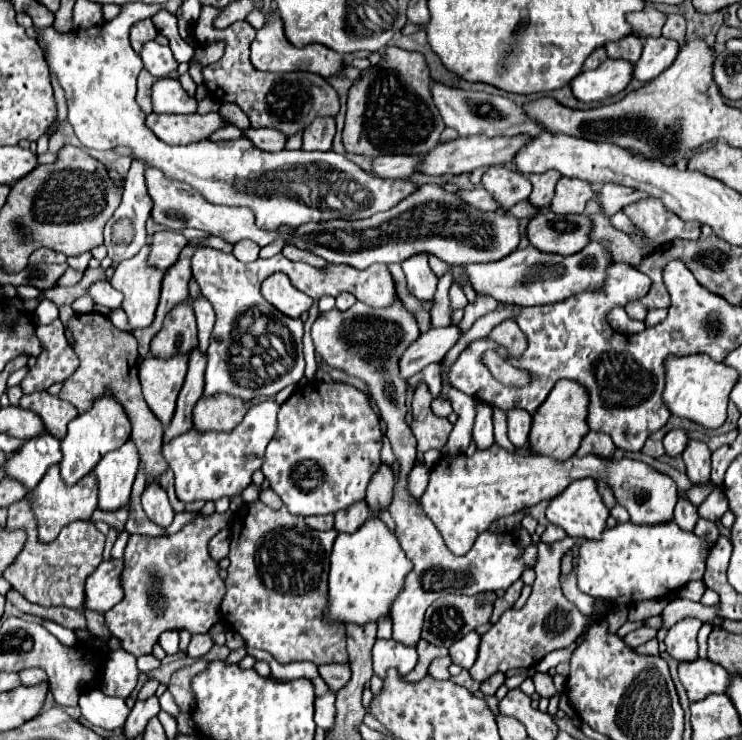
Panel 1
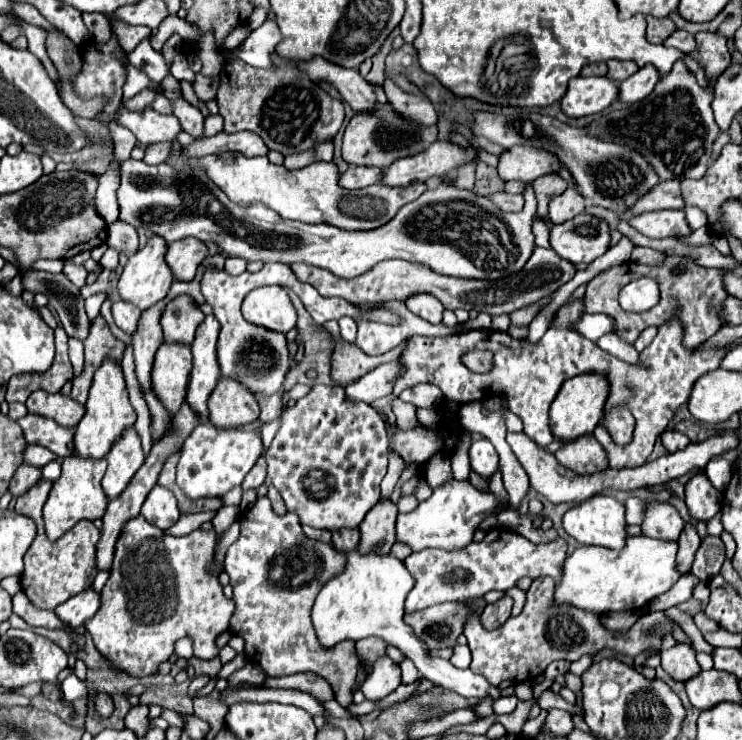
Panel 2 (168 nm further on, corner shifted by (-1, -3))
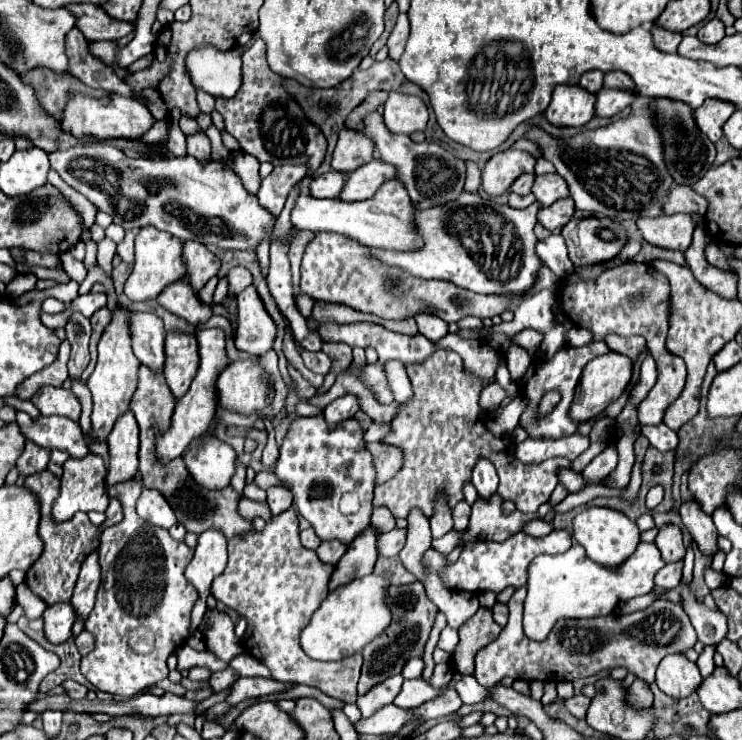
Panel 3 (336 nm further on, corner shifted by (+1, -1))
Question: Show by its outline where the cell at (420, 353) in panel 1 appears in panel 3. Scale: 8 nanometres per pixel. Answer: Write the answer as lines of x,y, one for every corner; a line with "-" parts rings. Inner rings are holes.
344,395
336,401
332,401
326,409
324,409
324,417
328,421
330,427
334,427
336,423
356,415
360,411
360,399
356,395

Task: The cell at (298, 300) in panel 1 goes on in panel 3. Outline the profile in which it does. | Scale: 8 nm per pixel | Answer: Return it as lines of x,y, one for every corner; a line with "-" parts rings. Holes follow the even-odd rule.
254,285
238,295
238,335
236,347
248,355
264,355
276,339
276,323
266,311

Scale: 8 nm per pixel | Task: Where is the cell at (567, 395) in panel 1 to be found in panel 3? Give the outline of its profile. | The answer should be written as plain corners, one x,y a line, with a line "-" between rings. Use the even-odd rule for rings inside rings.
610,351
608,355
600,355
596,359
592,359
584,367
580,381
574,389
574,399
572,399
572,405
570,405
570,417
576,423
586,423
586,421
598,417
612,401
616,401
624,393
630,379
632,379
632,361
626,355

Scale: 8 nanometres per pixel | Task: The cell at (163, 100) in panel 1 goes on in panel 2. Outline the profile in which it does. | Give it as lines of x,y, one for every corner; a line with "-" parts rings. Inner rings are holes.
184,99
172,101
172,105
174,105
174,115
178,117
182,129
196,139
204,137
204,115
202,115
202,111
196,109
194,105
186,103

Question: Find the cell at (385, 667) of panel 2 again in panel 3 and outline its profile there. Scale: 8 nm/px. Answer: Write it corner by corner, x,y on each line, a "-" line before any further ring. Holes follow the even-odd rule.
388,677
386,681
382,681
382,683
378,683
376,687
372,687
366,695
358,697
358,701
356,701
358,707
360,707
360,711
362,711
362,717
370,717
370,715
374,715
380,707
392,703
398,693
400,693
400,691
390,691
390,677

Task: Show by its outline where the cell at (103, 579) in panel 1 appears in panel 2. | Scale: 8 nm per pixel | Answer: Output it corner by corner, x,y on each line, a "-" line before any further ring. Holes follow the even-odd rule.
86,589
78,597
70,597
70,601
58,605
54,613
58,615
60,621
64,621
64,625
74,629
78,625
84,625
86,619
90,619
98,611
98,607
100,607
100,593

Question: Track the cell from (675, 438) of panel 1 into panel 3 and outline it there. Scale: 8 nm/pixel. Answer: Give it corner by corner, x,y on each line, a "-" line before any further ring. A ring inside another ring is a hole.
666,425
642,427
642,435
660,451
676,451
678,449
678,435
676,435
676,431
668,429

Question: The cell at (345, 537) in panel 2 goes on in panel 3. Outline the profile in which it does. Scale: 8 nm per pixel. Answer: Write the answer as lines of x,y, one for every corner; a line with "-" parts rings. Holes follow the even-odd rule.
332,539
332,541
324,541
320,547
318,547
318,557
320,557
320,561
324,561
324,563
332,563
332,565
336,565
340,559
342,559
342,555
346,553
346,545
344,543
340,543
340,541
336,541
336,539

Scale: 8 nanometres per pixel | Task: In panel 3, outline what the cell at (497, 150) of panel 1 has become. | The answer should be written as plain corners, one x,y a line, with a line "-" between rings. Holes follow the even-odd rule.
374,159
348,175
348,181
338,197
344,201
370,199
378,191
380,185
392,179
396,179
396,167
382,159

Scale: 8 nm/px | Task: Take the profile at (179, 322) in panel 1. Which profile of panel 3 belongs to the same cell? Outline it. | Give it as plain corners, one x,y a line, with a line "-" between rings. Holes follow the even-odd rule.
186,277
180,279
180,283
172,283
172,287
168,287
168,291
164,291
164,295
160,295
158,303
166,311
186,319
194,327
204,325
212,317
210,305
200,301
200,297
196,295
196,291
192,291

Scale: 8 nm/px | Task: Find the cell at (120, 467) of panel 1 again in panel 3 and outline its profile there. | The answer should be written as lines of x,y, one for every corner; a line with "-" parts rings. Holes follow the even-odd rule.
128,411
128,415
120,417
108,435
108,453
110,453
110,465
108,465
108,475
106,475
106,485
118,485
124,481
134,479
138,473
138,427
134,415

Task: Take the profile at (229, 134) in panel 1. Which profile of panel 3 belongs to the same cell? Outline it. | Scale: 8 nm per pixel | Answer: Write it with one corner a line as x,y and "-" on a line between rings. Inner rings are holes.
166,120
156,121
156,123
138,140
148,144
160,143
167,134
168,128
169,124

